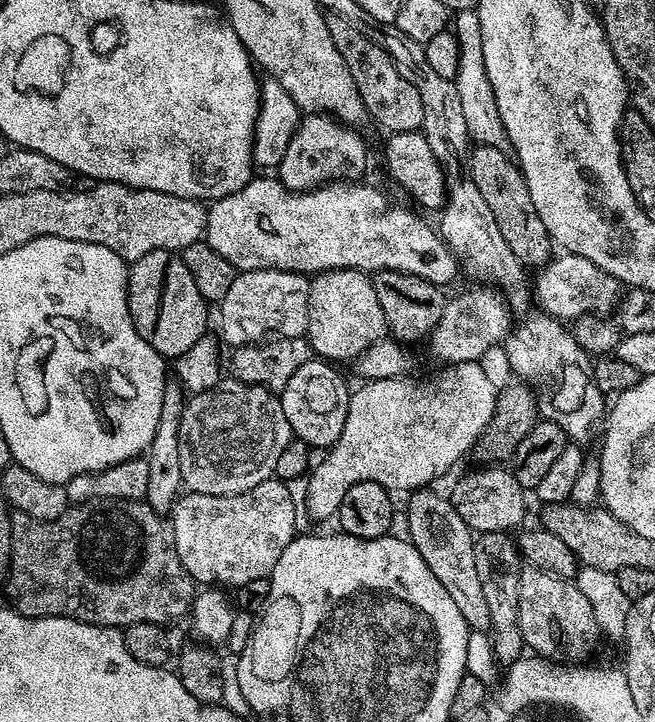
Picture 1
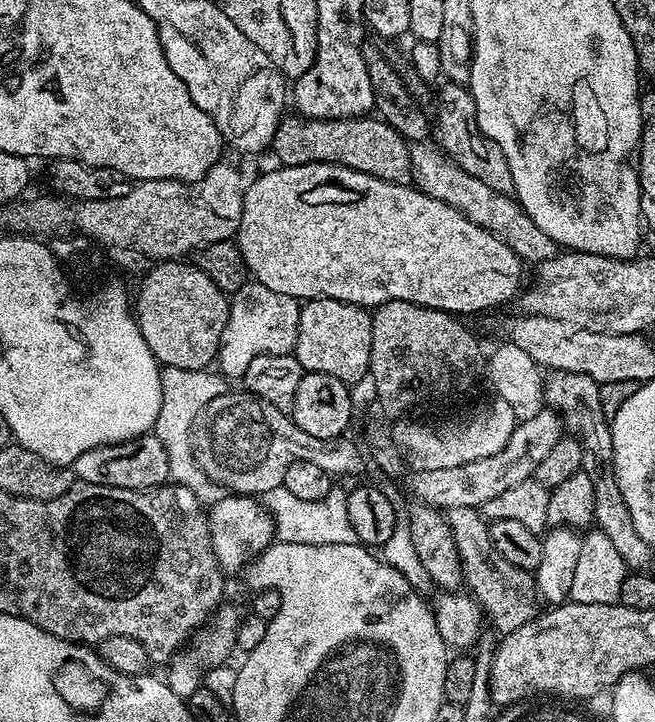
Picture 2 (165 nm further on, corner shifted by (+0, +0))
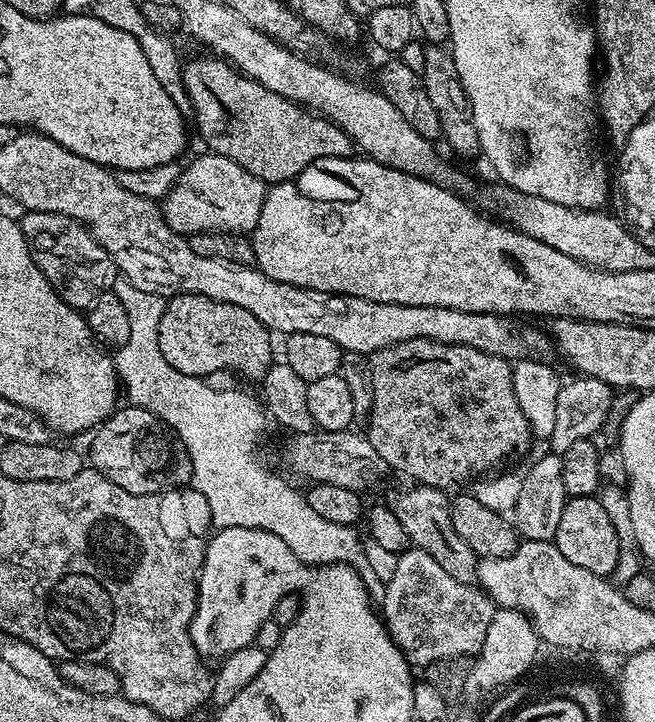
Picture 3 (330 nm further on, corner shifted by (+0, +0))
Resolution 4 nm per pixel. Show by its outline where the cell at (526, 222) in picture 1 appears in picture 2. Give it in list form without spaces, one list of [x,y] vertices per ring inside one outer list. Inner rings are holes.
[[[447,82],[439,85],[440,93],[436,96],[436,116],[434,112],[434,136],[439,147],[449,158],[466,174],[471,174],[474,178],[486,182],[490,190],[498,190],[498,194],[512,196],[514,193],[514,177],[510,175],[510,166],[498,146],[478,126],[476,117],[476,107],[471,91],[462,84],[449,84]]]

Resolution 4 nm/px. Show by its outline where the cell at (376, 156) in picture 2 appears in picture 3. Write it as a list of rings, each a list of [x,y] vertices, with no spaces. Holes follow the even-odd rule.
[[[212,54],[206,55],[208,56],[200,56],[189,64],[187,61],[183,65],[183,78],[186,94],[193,103],[196,128],[200,131],[201,138],[208,143],[209,153],[230,158],[230,162],[238,162],[242,170],[250,170],[254,178],[264,181],[268,186],[281,184],[284,180],[295,180],[299,172],[306,170],[306,166],[318,158],[353,155],[354,141],[327,116],[282,98],[282,94],[274,94],[274,90],[266,90],[266,86],[233,68],[227,60]]]

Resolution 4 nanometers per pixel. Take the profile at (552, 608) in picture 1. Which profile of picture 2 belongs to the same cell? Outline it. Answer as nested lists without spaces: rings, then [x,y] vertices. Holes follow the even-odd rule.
[[[466,506],[449,508],[446,517],[453,532],[458,558],[461,560],[463,583],[468,586],[467,591],[480,605],[483,615],[492,619],[493,626],[500,634],[513,632],[518,630],[518,626],[530,622],[538,612],[538,593],[534,587],[533,573],[527,568],[519,568],[506,562],[506,558],[502,558],[502,554],[494,550],[494,542],[490,542],[488,524],[477,509]]]

